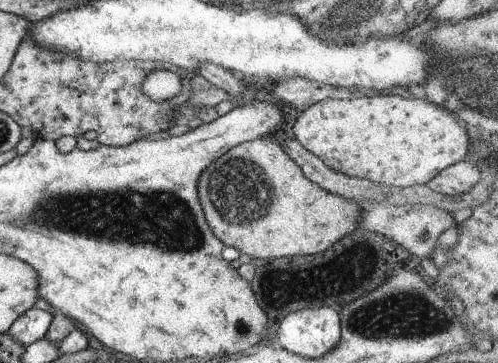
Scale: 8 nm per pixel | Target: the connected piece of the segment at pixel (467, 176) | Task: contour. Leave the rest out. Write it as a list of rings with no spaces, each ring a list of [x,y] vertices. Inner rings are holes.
[[[463,160],[439,171],[429,182],[426,182],[426,186],[437,194],[455,196],[467,192],[480,179],[479,169],[469,161]]]

